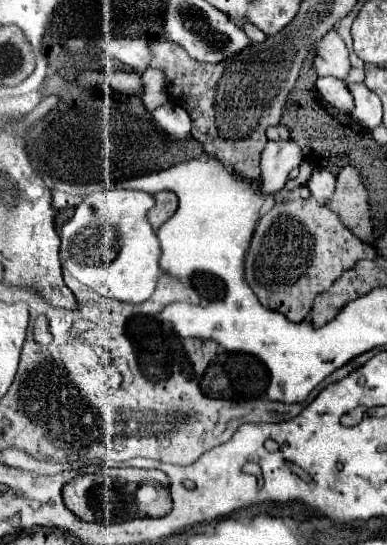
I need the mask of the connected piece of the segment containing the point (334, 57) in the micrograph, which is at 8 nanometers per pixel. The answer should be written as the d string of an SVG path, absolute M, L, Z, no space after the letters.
M328 31L316 47L314 55L314 71L318 77L338 77L344 79L350 71L350 57L348 47L344 45L342 37L336 31Z

